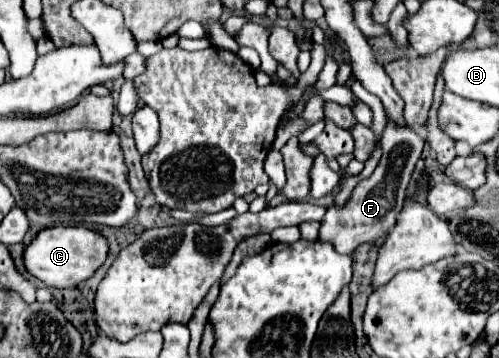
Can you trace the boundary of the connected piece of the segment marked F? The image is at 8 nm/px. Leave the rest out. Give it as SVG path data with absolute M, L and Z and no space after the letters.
M392 123L386 125L382 135L382 149L384 155L368 179L362 179L358 187L354 187L346 205L332 205L324 219L320 221L320 241L332 243L332 247L342 255L352 255L360 243L378 241L384 237L396 223L396 215L402 207L402 199L412 175L416 161L420 159L424 147L424 139L418 137L410 127L394 127Z

